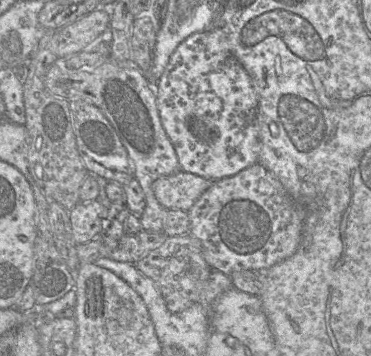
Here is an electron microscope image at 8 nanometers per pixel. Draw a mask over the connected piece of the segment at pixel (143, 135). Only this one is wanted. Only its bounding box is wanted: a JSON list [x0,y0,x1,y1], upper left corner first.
[44,57,181,232]

